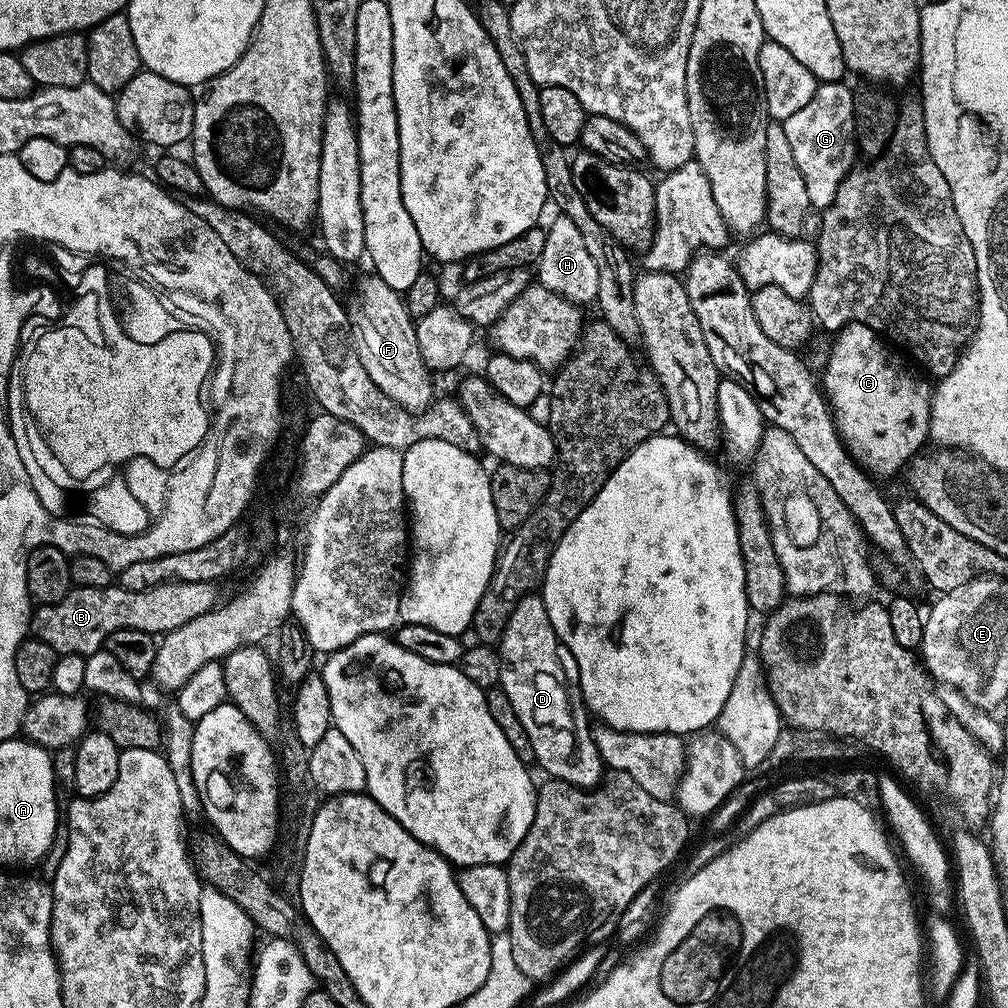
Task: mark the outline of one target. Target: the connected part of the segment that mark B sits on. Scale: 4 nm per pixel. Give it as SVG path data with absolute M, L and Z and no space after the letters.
M170 582L154 586L148 592L111 588L78 588L57 604L41 604L30 617L30 628L35 639L46 642L61 656L74 654L87 657L101 651L107 645L108 636L114 630L142 630L153 634L165 634L177 630L192 618L206 614L218 604L215 583Z

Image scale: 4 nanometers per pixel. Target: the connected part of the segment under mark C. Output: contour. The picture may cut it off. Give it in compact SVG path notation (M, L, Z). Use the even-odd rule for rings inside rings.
M845 324L833 340L836 341L828 348L828 361L822 366L822 392L830 405L836 429L848 451L873 477L892 476L929 443L933 389L930 384L928 388L929 381L923 375L912 376L911 370L890 349L884 348L880 333L870 326Z

